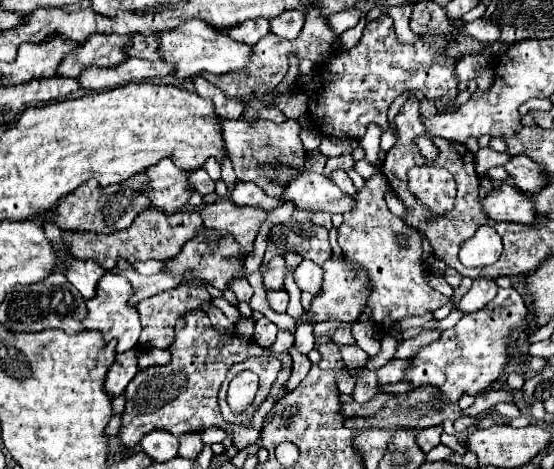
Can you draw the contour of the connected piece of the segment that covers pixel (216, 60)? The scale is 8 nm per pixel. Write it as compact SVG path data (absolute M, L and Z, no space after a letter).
M198 18L182 20L180 26L170 28L170 30L160 30L160 32L156 32L156 36L158 36L160 60L174 64L174 76L180 82L192 78L200 72L226 74L232 70L240 70L240 68L244 68L244 64L248 64L250 54L252 54L252 46L232 40L224 32L218 32L216 28L204 24Z

